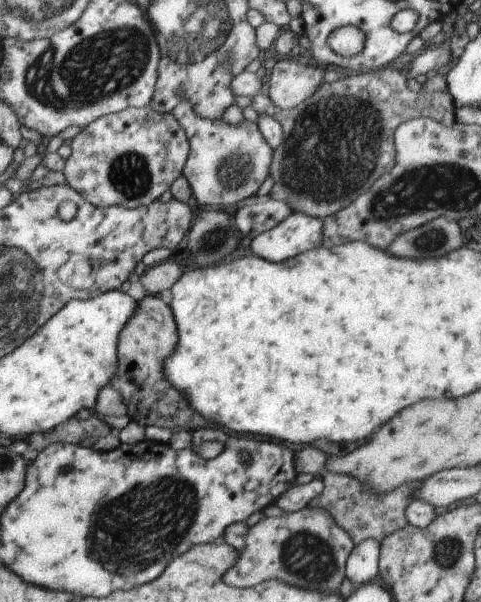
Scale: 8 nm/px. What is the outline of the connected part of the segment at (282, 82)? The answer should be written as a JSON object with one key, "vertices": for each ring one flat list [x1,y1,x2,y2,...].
{"vertices":[[281,57,273,67,265,91,279,110,290,110,310,98,321,85,326,70]]}

